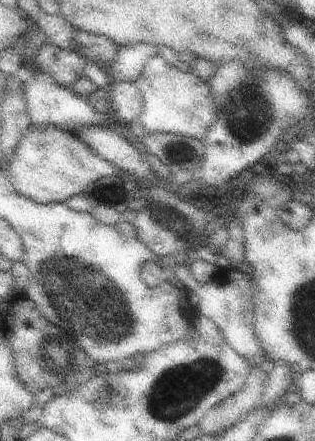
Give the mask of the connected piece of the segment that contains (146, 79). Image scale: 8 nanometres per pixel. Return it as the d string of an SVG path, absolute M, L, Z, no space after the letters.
M154 55L140 69L134 79L136 89L144 99L144 111L138 117L146 135L168 133L168 135L186 135L204 143L206 131L212 127L218 107L210 95L210 87L204 79L198 79L194 73L182 73L176 67L162 61L160 55Z

